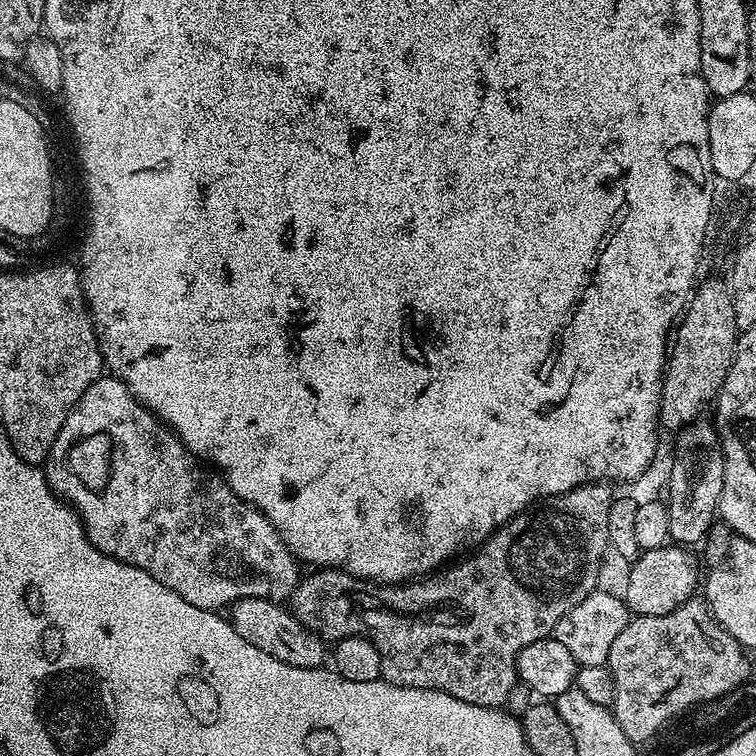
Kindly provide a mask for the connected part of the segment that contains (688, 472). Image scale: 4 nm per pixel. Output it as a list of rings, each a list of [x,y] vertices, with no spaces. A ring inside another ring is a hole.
[[[711,423],[688,425],[677,437],[676,461],[668,476],[666,507],[670,518],[669,541],[680,546],[699,545],[712,531],[718,520],[722,482],[724,481],[724,454],[720,451],[720,437]]]

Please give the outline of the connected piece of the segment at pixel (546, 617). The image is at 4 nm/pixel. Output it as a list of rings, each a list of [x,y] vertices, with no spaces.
[[[589,482],[579,484],[574,490],[564,492],[560,496],[550,496],[546,500],[541,500],[535,506],[519,512],[513,520],[508,520],[497,528],[483,544],[471,553],[473,556],[469,560],[464,560],[461,564],[453,563],[435,574],[425,574],[403,584],[377,584],[374,580],[359,580],[357,576],[352,575],[351,571],[345,570],[343,567],[321,567],[319,570],[309,571],[312,573],[309,576],[307,573],[292,592],[290,611],[325,642],[335,642],[347,636],[364,636],[370,642],[374,642],[374,646],[378,646],[378,654],[382,654],[382,679],[386,684],[403,688],[429,688],[450,694],[462,702],[470,702],[474,706],[503,709],[507,705],[504,703],[512,696],[512,687],[517,687],[518,684],[516,675],[518,654],[522,654],[522,650],[526,650],[526,646],[530,646],[530,642],[549,639],[555,633],[560,619],[571,608],[578,606],[578,602],[582,602],[582,598],[597,591],[596,579],[600,576],[600,563],[603,562],[604,555],[609,555],[610,552],[606,525],[614,499],[612,488],[613,485],[608,482]]]

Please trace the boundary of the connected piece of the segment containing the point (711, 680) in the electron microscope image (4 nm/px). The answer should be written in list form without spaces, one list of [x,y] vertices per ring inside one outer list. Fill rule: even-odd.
[[[703,598],[690,599],[670,610],[670,614],[629,619],[622,634],[614,638],[614,646],[610,646],[606,665],[614,678],[616,697],[613,705],[620,707],[621,724],[632,725],[645,733],[656,728],[661,721],[673,716],[673,713],[677,713],[685,705],[705,705],[726,696],[739,689],[747,678],[748,656],[745,648],[712,617],[708,601]]]

